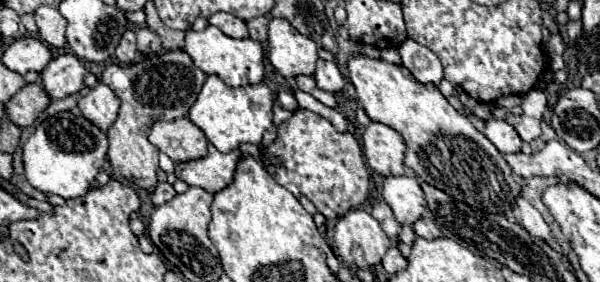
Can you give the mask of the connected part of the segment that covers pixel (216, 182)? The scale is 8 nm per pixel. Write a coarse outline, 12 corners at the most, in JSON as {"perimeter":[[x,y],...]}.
{"perimeter":[[240,151],[176,163],[174,173],[208,193],[232,181]]}

